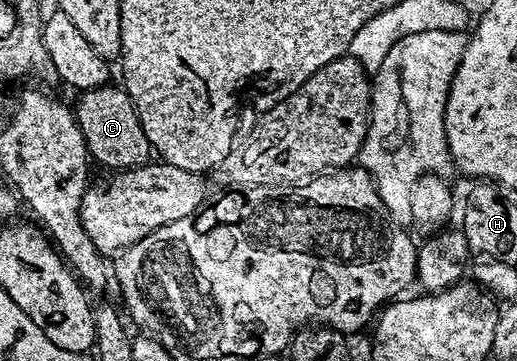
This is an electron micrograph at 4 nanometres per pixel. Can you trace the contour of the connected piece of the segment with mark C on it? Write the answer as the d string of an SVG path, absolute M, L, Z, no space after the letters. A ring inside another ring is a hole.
M105 86L89 88L77 104L74 104L74 115L84 135L88 155L93 161L105 164L109 170L138 168L149 163L153 155L152 145L142 130L136 108L123 87Z

